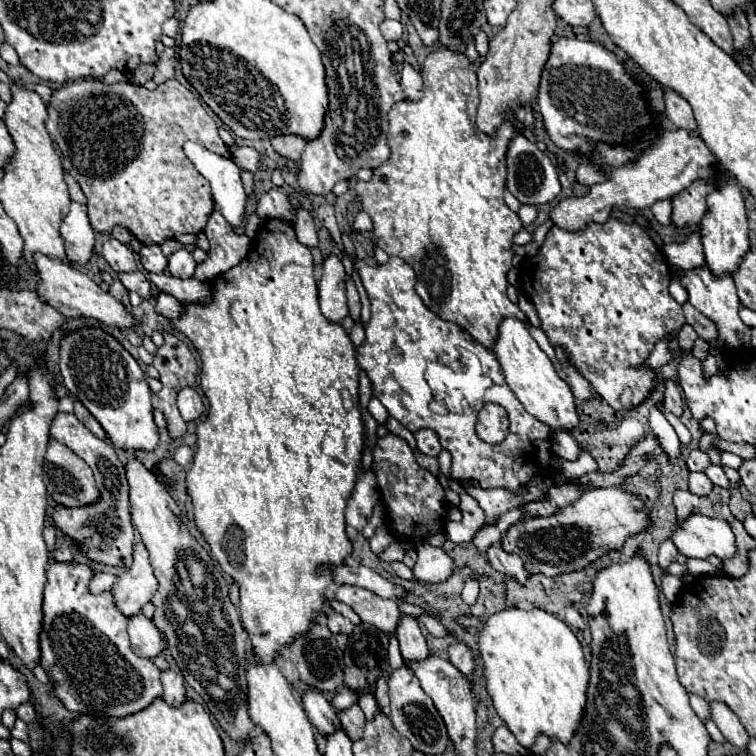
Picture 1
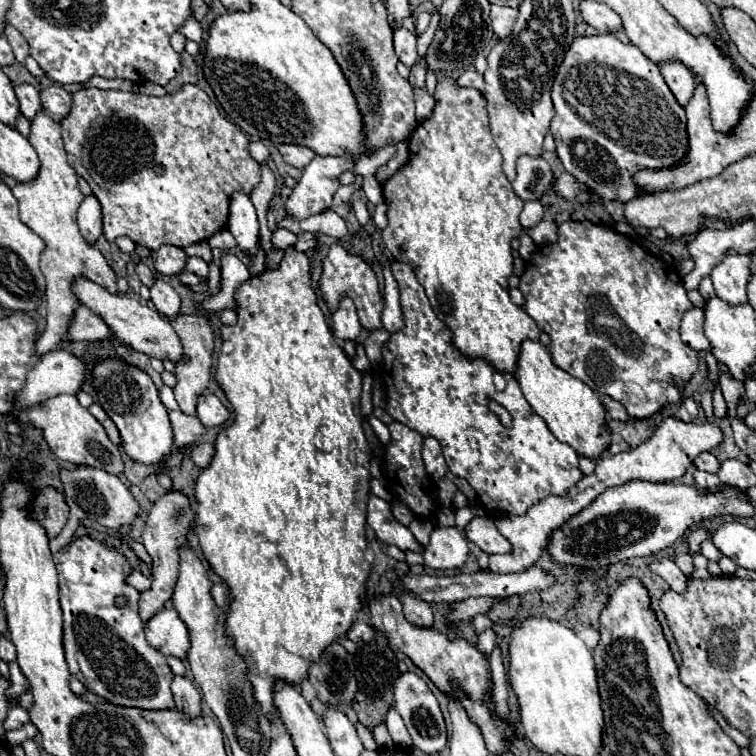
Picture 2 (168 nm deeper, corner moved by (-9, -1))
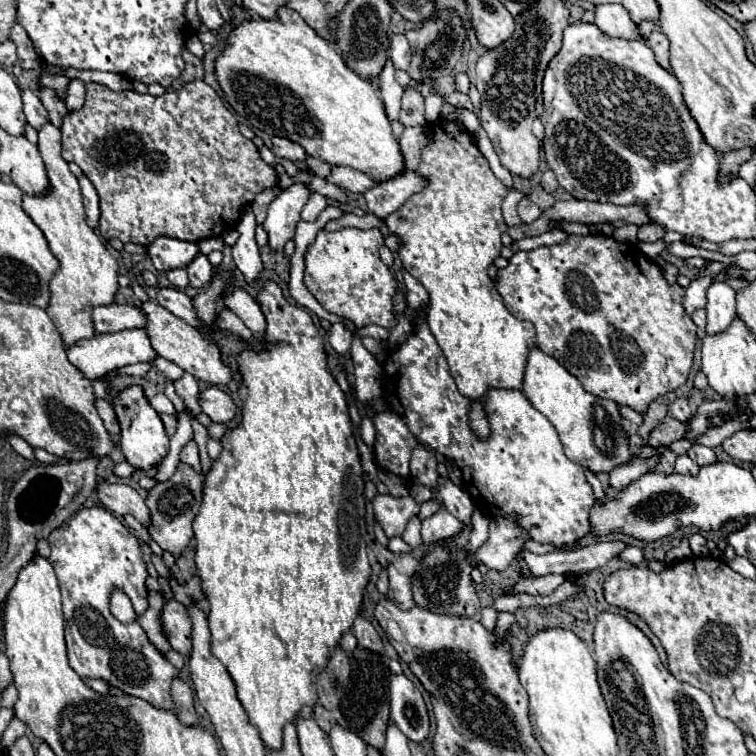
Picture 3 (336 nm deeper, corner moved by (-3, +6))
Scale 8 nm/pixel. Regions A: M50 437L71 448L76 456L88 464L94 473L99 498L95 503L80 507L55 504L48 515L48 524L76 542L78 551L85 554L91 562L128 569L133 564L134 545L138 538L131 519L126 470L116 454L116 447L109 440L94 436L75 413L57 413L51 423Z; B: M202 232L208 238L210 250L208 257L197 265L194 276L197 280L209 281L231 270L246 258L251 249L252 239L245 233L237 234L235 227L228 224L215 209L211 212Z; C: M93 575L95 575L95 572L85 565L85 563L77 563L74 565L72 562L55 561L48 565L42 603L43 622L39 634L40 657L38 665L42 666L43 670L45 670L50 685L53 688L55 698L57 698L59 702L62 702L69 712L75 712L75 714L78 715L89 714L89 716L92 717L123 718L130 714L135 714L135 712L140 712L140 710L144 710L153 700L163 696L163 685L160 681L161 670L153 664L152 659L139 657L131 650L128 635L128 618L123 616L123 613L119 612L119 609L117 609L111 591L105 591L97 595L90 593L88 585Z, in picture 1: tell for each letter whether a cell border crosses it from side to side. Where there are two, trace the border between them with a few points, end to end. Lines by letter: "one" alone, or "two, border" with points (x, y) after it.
A: one
B: one
C: one

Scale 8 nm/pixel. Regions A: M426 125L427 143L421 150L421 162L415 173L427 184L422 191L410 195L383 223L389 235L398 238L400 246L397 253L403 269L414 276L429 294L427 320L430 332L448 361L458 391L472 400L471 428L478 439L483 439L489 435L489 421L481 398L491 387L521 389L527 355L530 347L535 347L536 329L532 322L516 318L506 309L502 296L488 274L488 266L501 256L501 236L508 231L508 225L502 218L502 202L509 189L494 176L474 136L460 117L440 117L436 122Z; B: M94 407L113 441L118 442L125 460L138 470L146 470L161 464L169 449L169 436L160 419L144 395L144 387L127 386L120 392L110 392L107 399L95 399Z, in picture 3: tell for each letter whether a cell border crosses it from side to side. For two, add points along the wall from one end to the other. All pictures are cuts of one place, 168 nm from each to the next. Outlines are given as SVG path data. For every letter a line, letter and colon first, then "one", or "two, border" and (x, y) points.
A: one
B: two, border (107, 399), (119, 425), (118, 441)

